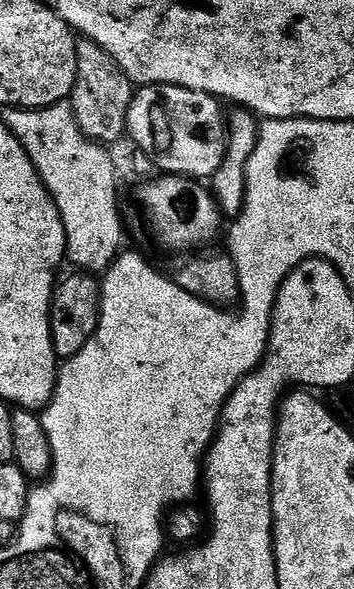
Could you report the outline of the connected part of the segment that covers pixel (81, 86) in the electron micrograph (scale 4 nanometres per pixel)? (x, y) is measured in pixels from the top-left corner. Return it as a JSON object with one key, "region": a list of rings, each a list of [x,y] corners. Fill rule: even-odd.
{"region":[[[87,37],[76,41],[78,54],[78,76],[71,86],[71,105],[78,126],[85,135],[99,146],[112,146],[122,136],[128,135],[127,119],[131,109],[133,85],[131,79],[123,73],[121,66],[97,42]]]}

